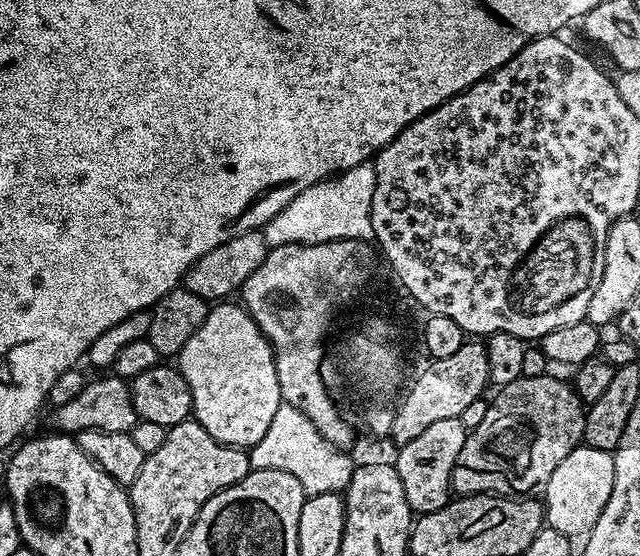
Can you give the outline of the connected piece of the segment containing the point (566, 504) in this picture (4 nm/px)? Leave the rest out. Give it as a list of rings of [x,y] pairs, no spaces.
[[[586,445],[575,447],[573,453],[569,453],[557,469],[553,469],[553,477],[549,477],[547,486],[542,488],[541,502],[546,526],[572,537],[588,535],[593,525],[597,525],[597,517],[605,513],[609,493],[613,493],[614,468],[615,456],[612,452]]]

